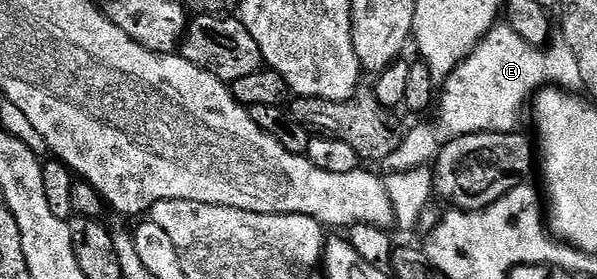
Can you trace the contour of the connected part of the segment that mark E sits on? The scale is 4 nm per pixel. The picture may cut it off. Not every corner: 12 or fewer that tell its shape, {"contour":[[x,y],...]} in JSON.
{"contour":[[493,29],[449,73],[434,128],[382,163],[425,167],[460,136],[511,133],[535,92],[579,83],[568,40]]}

